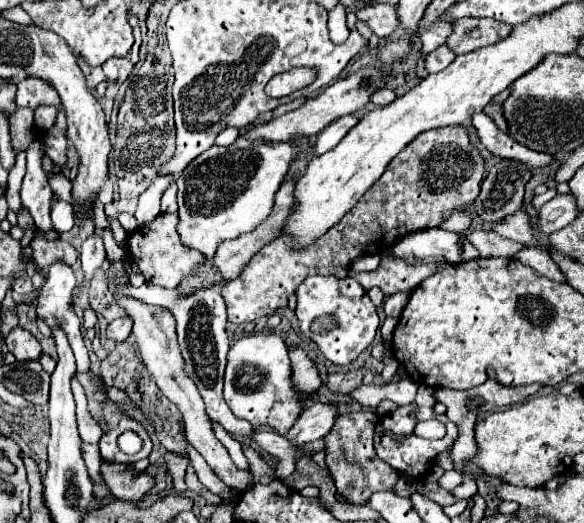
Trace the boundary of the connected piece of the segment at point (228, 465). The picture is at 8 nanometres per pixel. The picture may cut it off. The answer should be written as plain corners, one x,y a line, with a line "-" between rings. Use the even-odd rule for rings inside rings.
116,297
118,305
134,319
134,335
138,339
138,345
140,345
140,355
144,359
144,365
146,369
150,371
152,379
156,381
156,385
160,387
160,391
178,407
178,411
182,413
184,417
184,425
186,425
186,437
190,441
190,445
206,459
206,463
214,469
214,473
230,487
238,489
238,491
246,491
254,485
254,479
252,475
246,471
246,469
238,469
226,447
214,437
214,431
212,431
212,423
204,411
204,401
194,385
194,381
186,375
184,371
184,359
182,359
182,353
180,353
180,347
178,347
178,339
176,339
176,323
174,323
174,317
170,311
166,311
164,307
152,307
152,305
146,305
142,301
136,301
136,299
128,299
128,297

